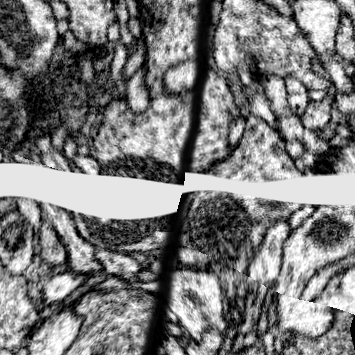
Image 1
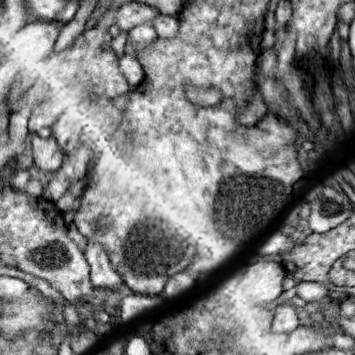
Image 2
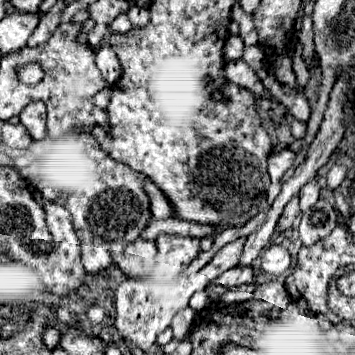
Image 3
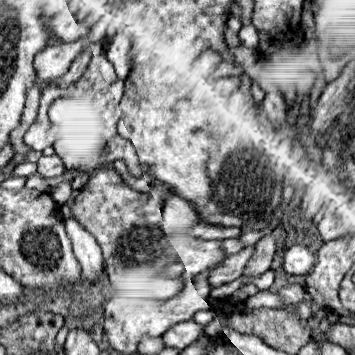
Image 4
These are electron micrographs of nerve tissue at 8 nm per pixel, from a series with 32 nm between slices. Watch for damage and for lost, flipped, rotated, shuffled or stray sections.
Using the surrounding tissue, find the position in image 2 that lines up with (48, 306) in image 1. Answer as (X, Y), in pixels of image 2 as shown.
(273, 253)

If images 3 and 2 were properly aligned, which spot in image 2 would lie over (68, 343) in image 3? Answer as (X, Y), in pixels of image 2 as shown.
(75, 340)

